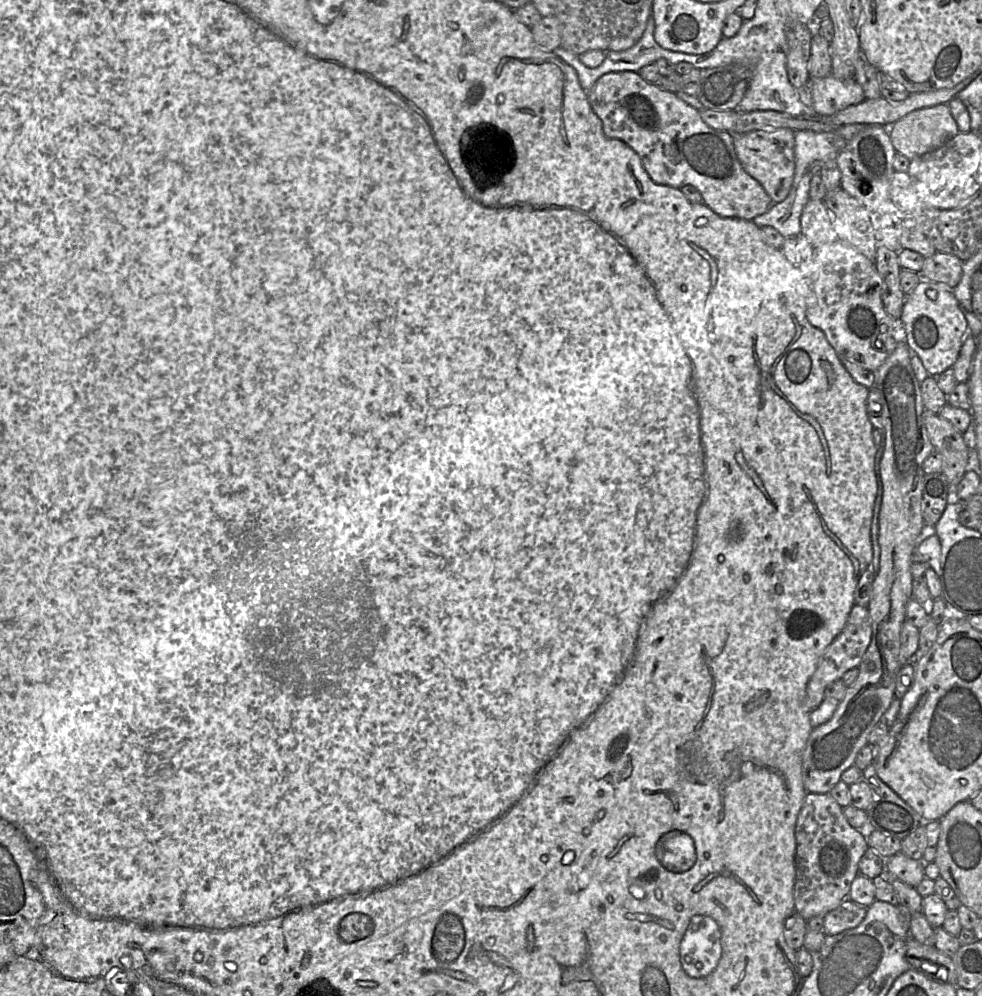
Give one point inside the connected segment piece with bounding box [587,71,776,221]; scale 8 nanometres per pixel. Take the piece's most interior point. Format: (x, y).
(677, 148)

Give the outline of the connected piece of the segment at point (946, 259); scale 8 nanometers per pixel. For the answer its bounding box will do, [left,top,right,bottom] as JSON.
[918,251,964,288]

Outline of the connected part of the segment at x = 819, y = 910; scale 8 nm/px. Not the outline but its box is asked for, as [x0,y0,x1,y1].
[794,792,869,921]

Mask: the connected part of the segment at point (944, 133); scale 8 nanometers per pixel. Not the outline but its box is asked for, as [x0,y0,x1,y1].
[889,104,960,161]

